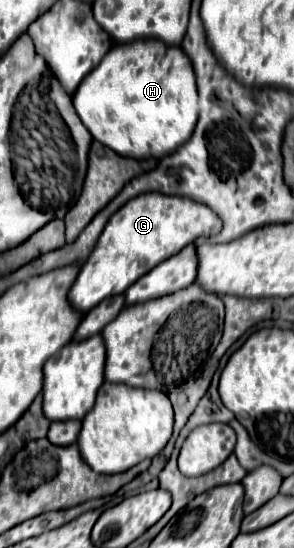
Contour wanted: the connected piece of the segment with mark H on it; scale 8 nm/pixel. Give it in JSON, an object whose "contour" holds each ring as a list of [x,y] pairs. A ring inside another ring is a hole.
{"contour":[[[142,40],[130,44],[118,44],[96,70],[82,80],[82,86],[72,96],[74,108],[90,130],[94,140],[110,146],[116,154],[128,158],[148,158],[172,154],[182,142],[188,142],[196,122],[198,122],[198,94],[196,78],[190,58],[180,50],[180,46],[166,46],[160,40]]]}

